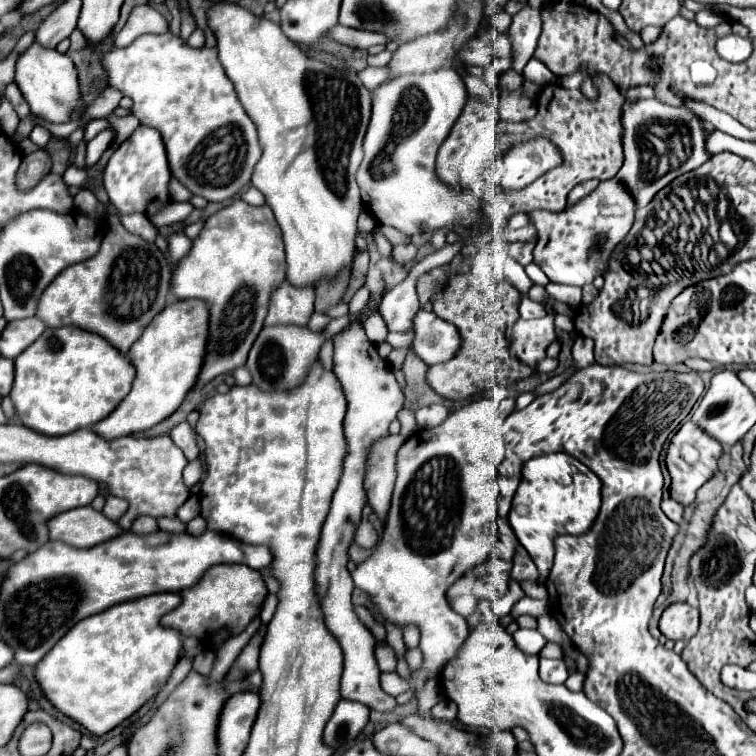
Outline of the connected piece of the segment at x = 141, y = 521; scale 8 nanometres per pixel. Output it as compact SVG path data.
M138 516L132 522L130 530L136 534L152 534L158 530L158 524L156 524L156 518L152 518L152 516Z

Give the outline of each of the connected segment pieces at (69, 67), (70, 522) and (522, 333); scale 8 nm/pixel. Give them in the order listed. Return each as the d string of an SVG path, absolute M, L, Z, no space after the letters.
M34 42L30 48L20 52L16 60L16 78L14 82L20 86L30 112L48 120L48 122L68 122L78 118L80 112L80 90L76 66L68 54L60 54L54 48L46 48Z
M80 506L68 512L60 512L58 516L52 516L46 526L50 532L50 540L62 540L76 548L102 544L122 532L116 522L108 520L102 512L96 512L92 506Z
M546 314L538 320L518 320L510 332L510 350L512 354L528 366L536 366L538 360L546 356L546 348L556 340L554 316Z

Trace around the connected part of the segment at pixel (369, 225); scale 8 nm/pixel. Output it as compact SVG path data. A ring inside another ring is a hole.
M367 211L360 214L357 220L358 232L372 232L376 226L376 221L373 216Z

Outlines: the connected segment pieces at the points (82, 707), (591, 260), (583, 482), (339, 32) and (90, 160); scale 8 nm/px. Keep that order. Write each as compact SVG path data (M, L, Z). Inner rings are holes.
M176 592L150 594L130 602L116 604L76 624L76 628L72 628L72 632L68 632L68 636L64 636L64 640L60 640L60 644L56 644L56 648L52 648L52 652L48 652L48 656L44 656L44 660L36 666L36 680L42 686L48 700L60 712L74 718L96 736L110 732L120 722L130 718L138 708L142 708L164 688L178 662L182 648L180 632L164 628L160 624L160 618L174 610L180 602L182 598Z
M614 178L600 182L590 196L564 212L534 210L530 214L530 220L538 230L534 264L538 264L550 280L578 280L582 272L582 278L586 284L590 284L596 276L604 274L608 256L618 246L618 242L626 238L634 222L634 212L634 200L628 196L624 184Z
M546 454L524 464L522 482L514 494L508 520L542 578L548 578L552 568L554 538L560 534L580 536L592 528L602 502L600 488L602 480L588 466L568 454Z
M336 24L332 28L332 32L328 32L328 36L346 44L346 46L352 46L352 48L370 48L370 46L376 46L376 44L388 44L390 42L390 38L386 34L354 30L354 28L346 28L346 26L340 26L340 24Z
M106 128L92 142L88 142L88 146L86 146L86 166L88 168L100 160L100 156L104 154L104 150L110 146L112 140L114 140L114 132L112 132L112 128Z

